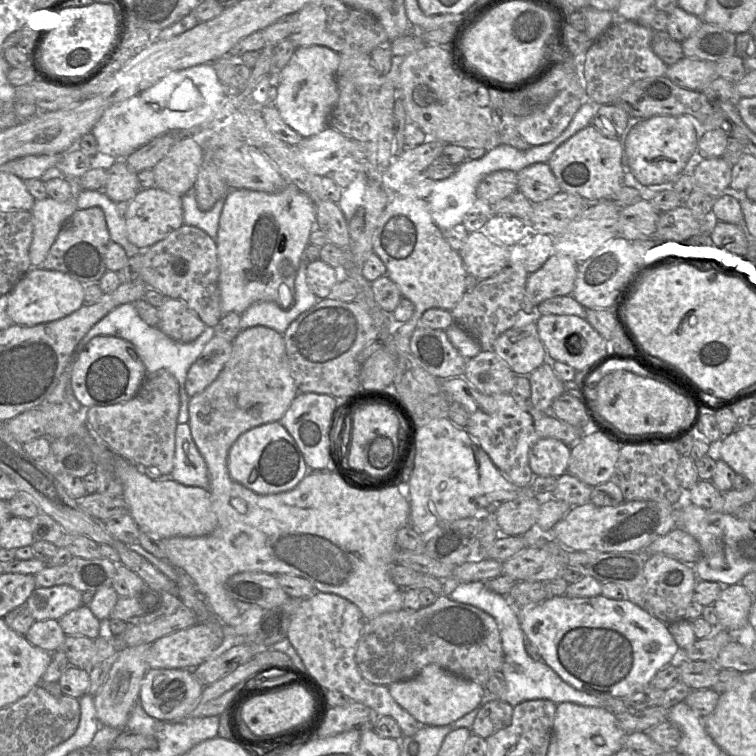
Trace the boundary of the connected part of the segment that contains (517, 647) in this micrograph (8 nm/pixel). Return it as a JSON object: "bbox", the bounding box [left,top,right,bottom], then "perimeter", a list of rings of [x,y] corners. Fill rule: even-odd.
{"bbox":[448,581,605,731],"perimeter":[[[474,581],[459,583],[449,597],[456,602],[473,605],[490,614],[495,619],[500,632],[504,654],[501,671],[505,678],[505,688],[502,694],[494,694],[486,691],[481,702],[474,710],[448,725],[451,731],[456,728],[471,729],[480,708],[492,700],[505,701],[512,707],[523,701],[536,699],[550,700],[557,705],[562,702],[571,702],[582,706],[605,707],[603,700],[593,696],[591,693],[575,689],[563,681],[561,677],[542,660],[536,661],[527,654],[524,646],[525,635],[520,625],[517,609],[505,595],[497,594],[487,589],[484,581]]]}

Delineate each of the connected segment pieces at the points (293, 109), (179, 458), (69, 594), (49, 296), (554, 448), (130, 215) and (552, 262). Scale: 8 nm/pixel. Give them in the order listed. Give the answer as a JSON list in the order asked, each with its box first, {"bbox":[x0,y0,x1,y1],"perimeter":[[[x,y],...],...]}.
[{"bbox":[275,46,340,138],"perimeter":[[[323,46],[296,49],[280,73],[275,108],[282,120],[303,138],[317,135],[329,127],[329,119],[338,99],[336,71],[340,55]]]},{"bbox":[169,423,208,489],"perimeter":[[[188,423],[176,427],[174,467],[169,477],[186,486],[208,489],[208,469],[192,439]]]},{"bbox":[25,585,82,621],"perimeter":[[[69,585],[39,587],[25,604],[35,621],[59,620],[82,605],[82,592]]]},{"bbox":[7,268,85,326],"perimeter":[[[31,268],[8,293],[7,314],[15,325],[33,326],[59,320],[85,304],[84,286],[60,271]]]},{"bbox":[529,438,569,476],"perimeter":[[[541,438],[529,450],[534,476],[562,476],[567,472],[569,459],[569,445],[555,438]]]},{"bbox":[124,186,184,248],"perimeter":[[[156,186],[141,188],[128,201],[124,216],[128,240],[138,248],[148,248],[184,224],[182,197],[168,193]]]},{"bbox":[526,253,578,305],"perimeter":[[[554,253],[537,271],[529,274],[526,293],[534,305],[564,295],[572,295],[578,263],[571,257]]]}]

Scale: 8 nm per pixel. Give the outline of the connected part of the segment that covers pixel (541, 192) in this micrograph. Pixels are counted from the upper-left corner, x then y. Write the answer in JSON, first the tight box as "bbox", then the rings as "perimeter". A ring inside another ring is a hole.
{"bbox":[516,163,561,205],"perimeter":[[[547,163],[531,165],[516,174],[518,192],[534,205],[551,199],[561,192]]]}

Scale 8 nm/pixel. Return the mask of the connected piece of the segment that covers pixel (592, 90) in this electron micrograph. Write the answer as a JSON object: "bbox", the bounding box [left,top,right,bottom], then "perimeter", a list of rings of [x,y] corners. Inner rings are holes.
{"bbox":[582,20,668,105],"perimeter":[[[634,20],[616,21],[588,48],[583,55],[582,72],[587,99],[600,105],[617,101],[637,81],[665,76],[668,65],[651,49],[653,30]]]}

